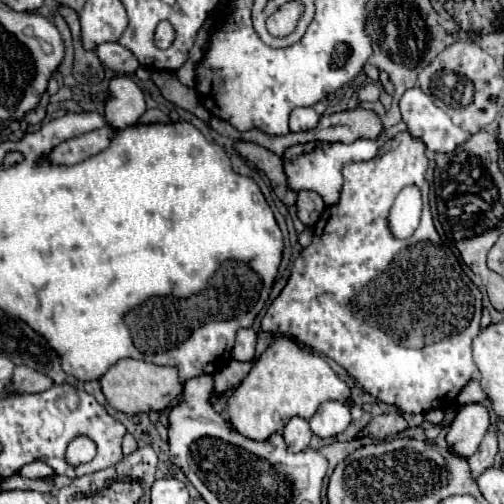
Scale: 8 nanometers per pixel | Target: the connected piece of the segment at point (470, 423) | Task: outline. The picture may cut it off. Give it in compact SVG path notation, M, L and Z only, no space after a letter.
M481 403L463 405L449 427L447 443L459 457L471 457L489 427L489 409Z

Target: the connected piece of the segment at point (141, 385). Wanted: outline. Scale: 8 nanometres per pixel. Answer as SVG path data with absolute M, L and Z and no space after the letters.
M121 359L119 363L115 363L101 377L101 389L111 407L129 415L163 411L171 405L171 401L183 395L183 383L175 367L159 367L159 365L137 361L137 359Z

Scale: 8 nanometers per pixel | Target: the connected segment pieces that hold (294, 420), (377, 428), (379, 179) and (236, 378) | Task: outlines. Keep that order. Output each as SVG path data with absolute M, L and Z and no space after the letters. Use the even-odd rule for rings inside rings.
M291 417L289 423L285 425L285 431L283 431L283 437L285 437L285 443L289 447L289 451L293 453L299 453L303 449L309 447L309 441L311 441L311 429L309 429L309 423L301 417Z
M383 413L379 417L373 417L373 421L365 427L361 435L373 435L373 437L391 437L397 433L403 433L409 427L409 423L403 419L401 413Z
M407 131L405 133L397 133L393 139L385 141L385 145L379 149L379 155L371 161L361 161L361 163L349 163L343 167L343 189L341 189L341 197L335 205L325 207L325 211L321 213L319 221L313 225L313 235L315 241L305 247L301 251L301 255L295 259L291 275L287 285L283 287L283 291L279 293L279 297L271 303L271 307L267 309L263 321L261 321L261 329L269 331L269 333L281 333L281 335L289 335L295 337L301 343L311 345L313 349L321 351L323 355L327 355L329 359L333 359L337 365L341 365L357 383L363 385L363 389L373 395L377 401L383 401L387 405L397 405L401 411L405 413L429 413L435 409L447 409L449 405L455 403L459 391L475 377L477 365L471 359L471 341L473 337L479 333L479 319L481 319L481 291L471 283L471 279L465 275L465 271L461 269L457 257L453 253L449 253L447 247L443 247L441 237L435 231L433 225L433 217L431 217L431 209L429 209L429 185L425 181L425 171L429 167L429 159L425 157L425 145L417 139L413 139ZM407 185L417 185L423 193L423 215L421 215L421 223L417 227L417 231L409 237L409 239L395 239L389 231L387 231L387 213L389 207L393 203L393 197L397 197L397 193L407 187Z
M231 359L229 365L215 375L215 391L217 391L217 395L225 393L227 389L237 387L247 377L247 373L251 371L251 367L253 367L251 361L249 363L241 363L241 361Z

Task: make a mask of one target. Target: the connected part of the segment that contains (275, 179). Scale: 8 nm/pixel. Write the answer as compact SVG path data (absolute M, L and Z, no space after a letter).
M237 141L235 143L235 151L269 177L271 187L273 187L275 195L279 197L279 201L283 201L285 205L295 205L297 193L287 187L287 179L285 179L285 173L283 173L281 157L277 157L275 153L263 149L263 147L255 145L255 143L245 143L245 141Z

